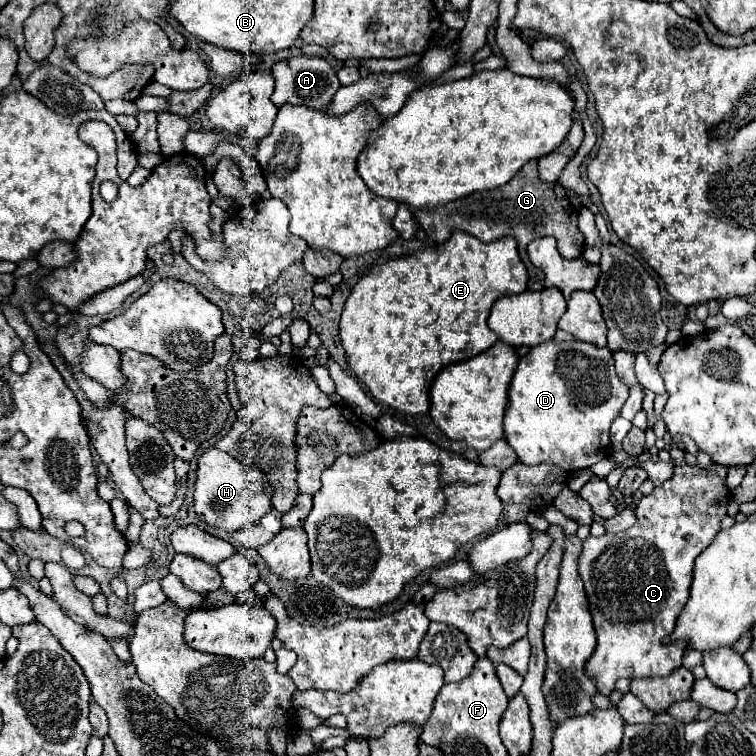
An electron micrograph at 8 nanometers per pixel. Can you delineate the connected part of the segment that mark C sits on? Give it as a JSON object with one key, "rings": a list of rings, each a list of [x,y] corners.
{"rings":[[[688,463],[684,465],[678,465],[674,467],[674,473],[670,477],[670,481],[662,483],[660,487],[654,489],[652,495],[646,495],[640,499],[638,507],[636,507],[636,523],[624,531],[624,533],[604,533],[602,537],[588,537],[584,541],[584,551],[580,555],[580,575],[582,575],[582,581],[584,581],[584,587],[586,587],[586,595],[588,595],[588,601],[590,601],[590,613],[592,613],[592,619],[594,619],[594,629],[596,629],[596,635],[598,635],[598,645],[596,645],[596,651],[592,653],[592,657],[586,661],[586,673],[588,677],[594,679],[594,685],[598,689],[598,693],[602,695],[610,695],[614,691],[614,685],[620,677],[626,677],[626,679],[632,679],[632,677],[656,677],[656,675],[670,675],[676,667],[682,665],[682,657],[684,657],[684,651],[686,651],[686,643],[684,641],[676,641],[676,643],[670,643],[670,645],[662,645],[662,637],[668,637],[676,625],[676,619],[682,611],[682,607],[686,605],[688,597],[690,597],[690,585],[692,585],[692,571],[694,571],[694,559],[712,543],[712,539],[716,537],[716,533],[720,531],[720,521],[728,515],[726,513],[726,507],[728,507],[728,501],[730,501],[730,489],[726,487],[726,475],[728,475],[728,467],[724,465],[718,465],[718,463],[712,463],[708,469],[702,469],[698,463],[692,467]]]}

